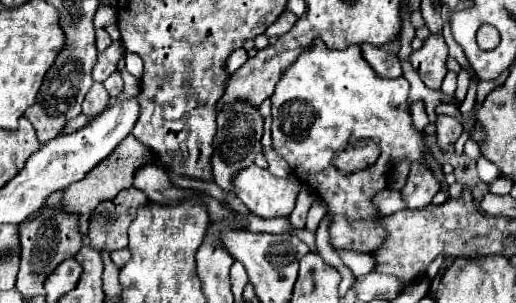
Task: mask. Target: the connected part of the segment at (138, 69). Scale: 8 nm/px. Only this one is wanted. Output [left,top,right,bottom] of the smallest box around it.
[125,53,143,79]

